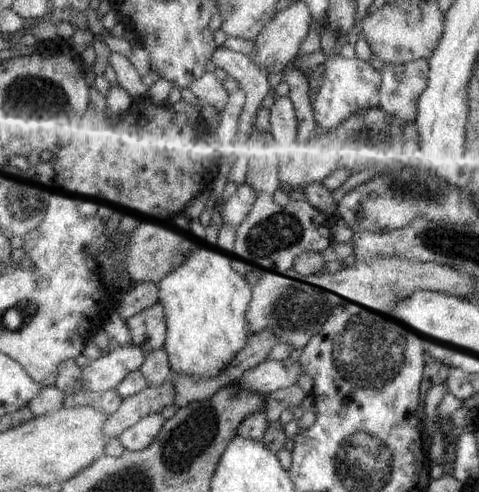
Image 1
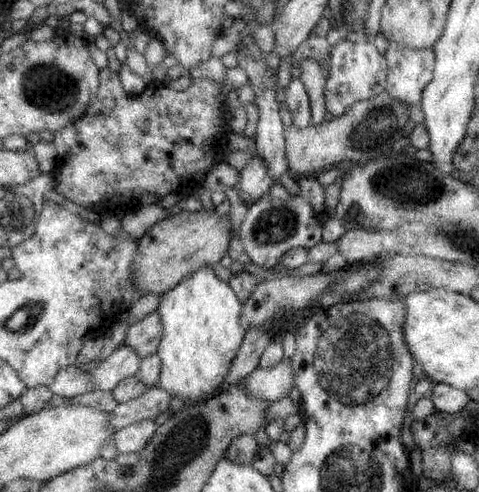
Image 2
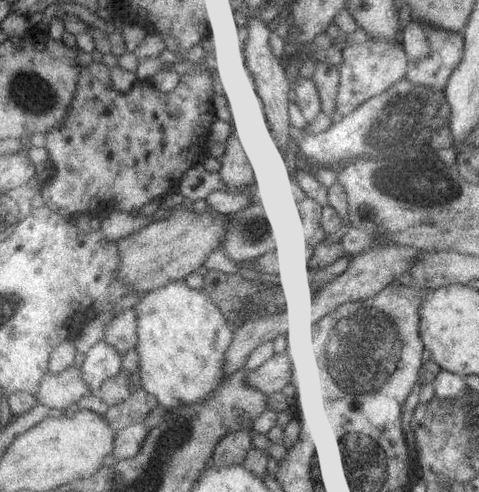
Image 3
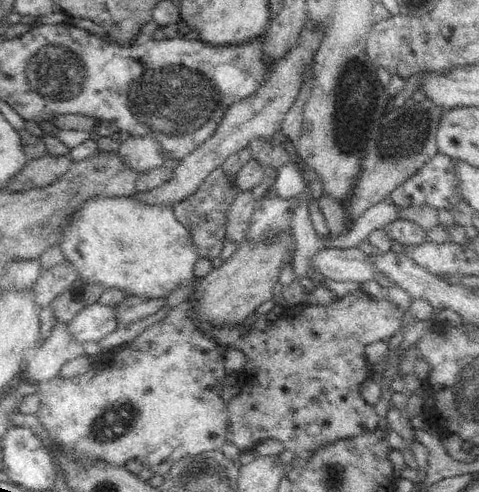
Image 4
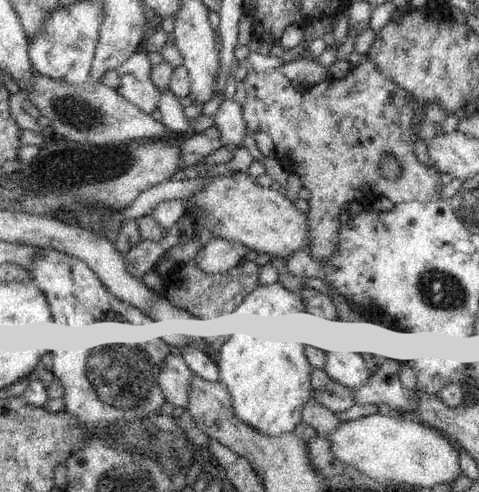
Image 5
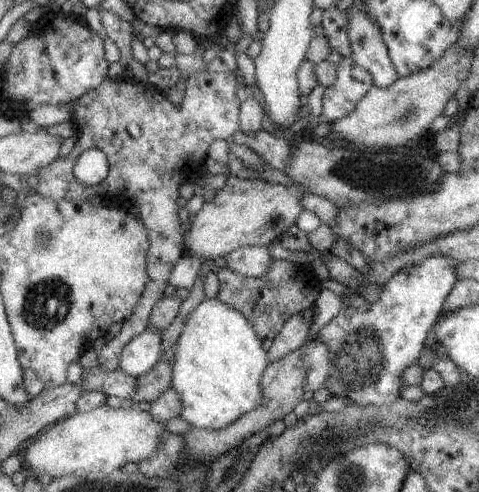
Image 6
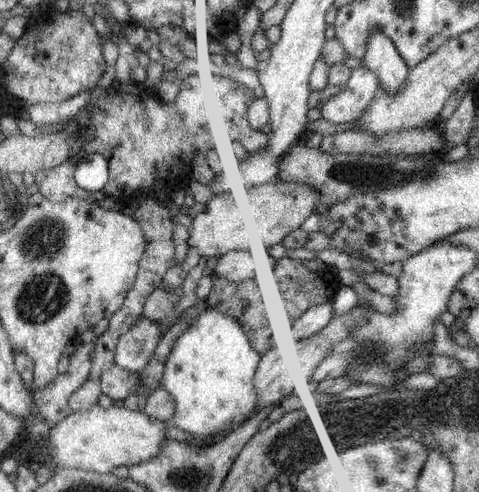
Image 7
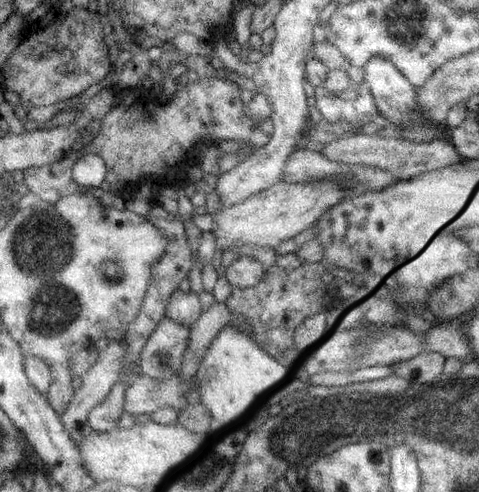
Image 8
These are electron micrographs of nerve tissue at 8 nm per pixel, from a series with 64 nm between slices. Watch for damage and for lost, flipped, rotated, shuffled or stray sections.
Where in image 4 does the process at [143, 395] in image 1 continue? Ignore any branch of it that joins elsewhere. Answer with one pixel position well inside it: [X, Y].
[48, 285]

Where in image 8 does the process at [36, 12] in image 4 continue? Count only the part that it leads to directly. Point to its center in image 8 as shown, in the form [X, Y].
[405, 483]

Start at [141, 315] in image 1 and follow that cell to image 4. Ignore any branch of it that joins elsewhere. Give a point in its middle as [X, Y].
[132, 309]

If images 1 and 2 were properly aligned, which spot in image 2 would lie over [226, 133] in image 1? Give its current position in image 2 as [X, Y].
[243, 119]

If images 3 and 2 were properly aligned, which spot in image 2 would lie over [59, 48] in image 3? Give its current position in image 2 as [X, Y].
[80, 46]

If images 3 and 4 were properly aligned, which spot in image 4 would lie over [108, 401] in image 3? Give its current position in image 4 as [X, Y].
[53, 314]

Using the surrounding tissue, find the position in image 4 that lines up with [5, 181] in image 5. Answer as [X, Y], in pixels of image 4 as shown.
[359, 40]

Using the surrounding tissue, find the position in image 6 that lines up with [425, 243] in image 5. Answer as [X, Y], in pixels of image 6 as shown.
[57, 249]

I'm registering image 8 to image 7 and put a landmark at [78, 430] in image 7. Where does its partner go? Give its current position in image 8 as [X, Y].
[98, 446]

